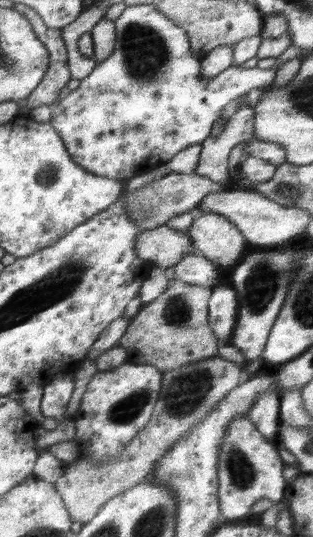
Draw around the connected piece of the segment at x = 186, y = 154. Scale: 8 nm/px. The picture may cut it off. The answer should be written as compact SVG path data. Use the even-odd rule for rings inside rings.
M193 143L182 150L181 153L175 155L170 161L166 162L164 166L157 167L156 170L150 170L144 175L138 175L136 178L129 179L122 183L122 188L125 191L136 190L141 185L149 183L149 181L155 181L159 177L163 177L167 173L193 173L197 168L198 158L200 157L201 143Z

